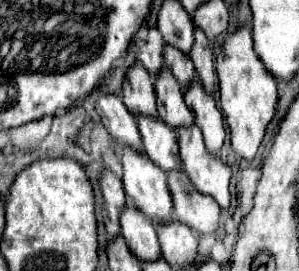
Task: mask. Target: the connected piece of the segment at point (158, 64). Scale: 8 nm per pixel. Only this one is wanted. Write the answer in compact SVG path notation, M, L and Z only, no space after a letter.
M155 28L149 30L149 34L147 34L145 40L139 40L139 42L137 42L137 48L139 48L137 60L145 66L145 70L147 70L153 78L155 78L155 76L161 72L161 68L163 68L163 46L165 46L165 42L163 42L161 34L159 34Z

